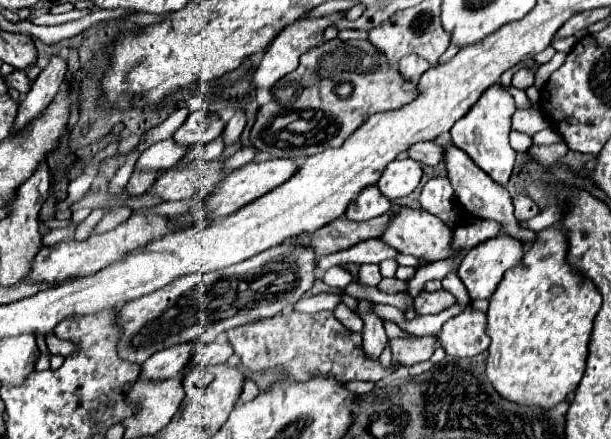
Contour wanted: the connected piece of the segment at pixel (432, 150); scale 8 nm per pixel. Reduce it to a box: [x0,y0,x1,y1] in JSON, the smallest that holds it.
[407,142,443,166]

